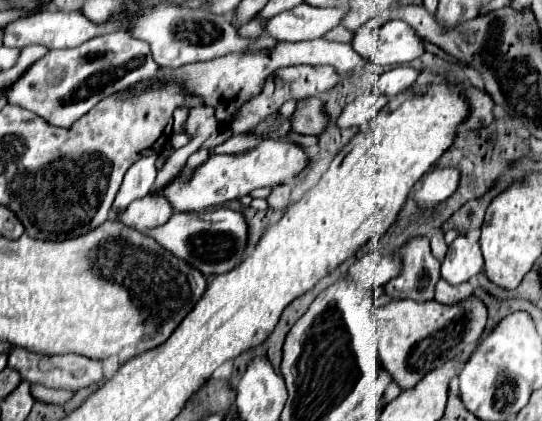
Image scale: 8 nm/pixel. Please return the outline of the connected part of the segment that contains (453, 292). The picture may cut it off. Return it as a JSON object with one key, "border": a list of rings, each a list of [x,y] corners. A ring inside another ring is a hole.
{"border":[[[439,279],[437,287],[435,287],[435,299],[439,303],[447,303],[447,305],[459,303],[461,299],[469,297],[471,293],[473,293],[473,285],[471,283],[459,283],[457,287],[453,287],[451,283],[445,283],[445,279]]]}

